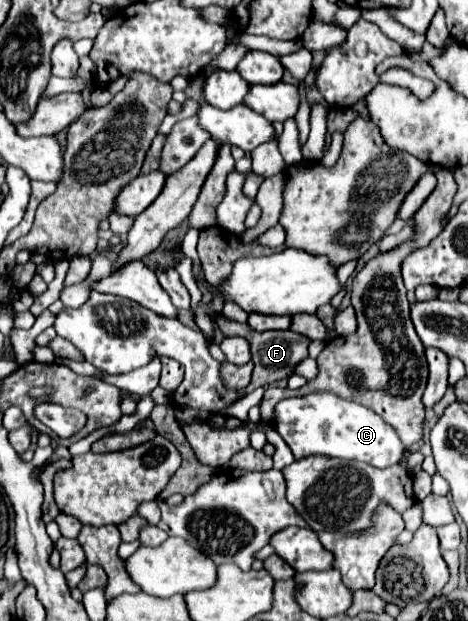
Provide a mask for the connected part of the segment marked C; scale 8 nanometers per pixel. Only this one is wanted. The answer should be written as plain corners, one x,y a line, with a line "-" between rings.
311,393
301,399
283,399
277,403
275,413
277,417
273,427
291,447
295,459
309,455
329,455
365,461
373,467
385,469
395,465
405,451
405,445
399,441
397,433
379,415
355,401
345,401
333,393

